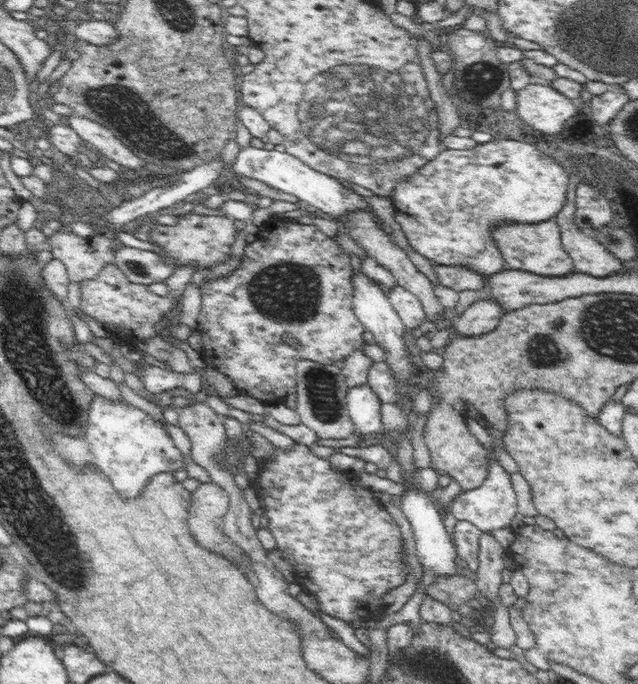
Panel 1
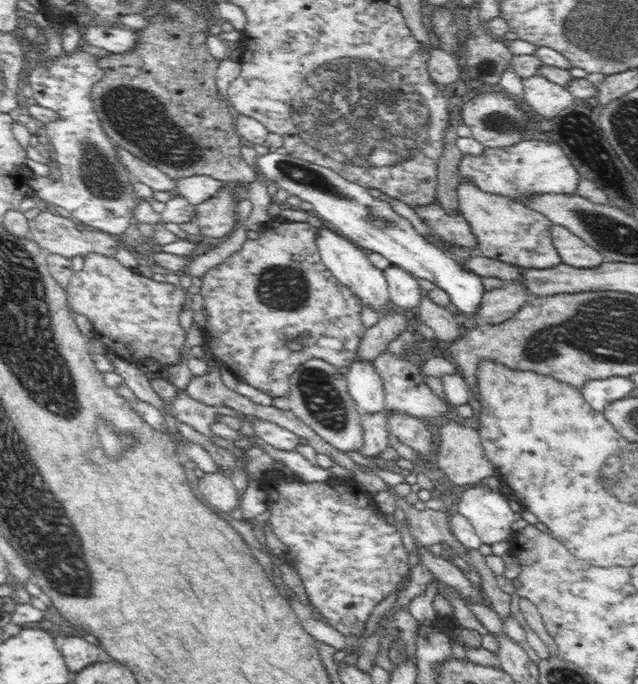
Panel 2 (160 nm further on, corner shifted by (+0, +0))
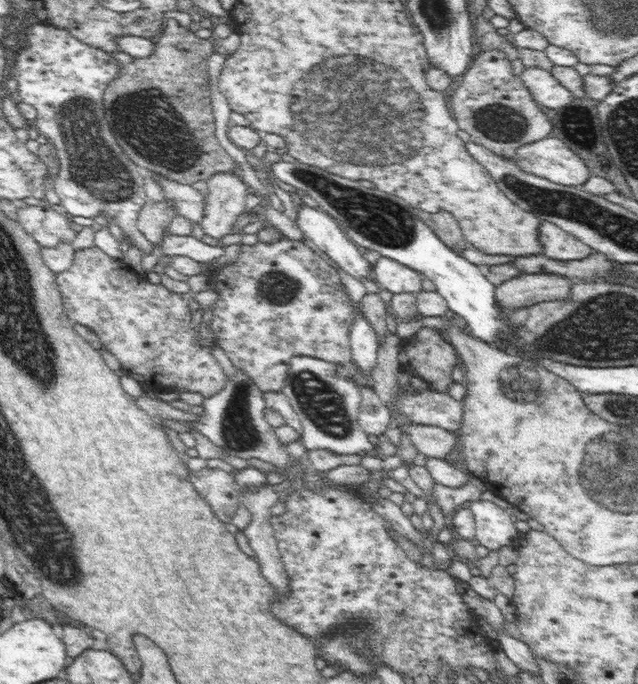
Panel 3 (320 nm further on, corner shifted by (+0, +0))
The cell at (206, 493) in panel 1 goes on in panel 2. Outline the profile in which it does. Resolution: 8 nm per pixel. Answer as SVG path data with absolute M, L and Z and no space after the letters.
M216 471L206 473L198 479L197 488L202 501L213 510L220 510L224 514L231 514L238 508L239 493L228 475Z

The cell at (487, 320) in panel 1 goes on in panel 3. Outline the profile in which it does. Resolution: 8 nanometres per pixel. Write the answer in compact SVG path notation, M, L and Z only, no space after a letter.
M520 274L495 288L495 298L506 311L547 301L569 299L573 280L558 274Z

